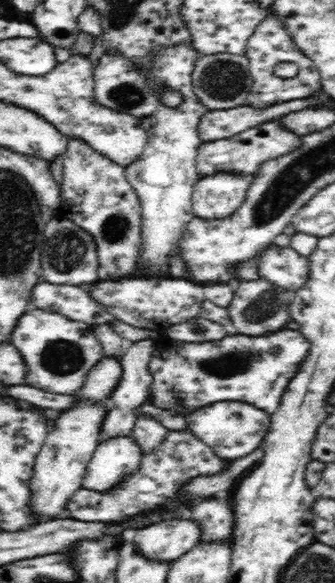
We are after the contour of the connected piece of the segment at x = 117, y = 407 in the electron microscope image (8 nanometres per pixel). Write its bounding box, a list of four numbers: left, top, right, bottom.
[103,338,155,440]

